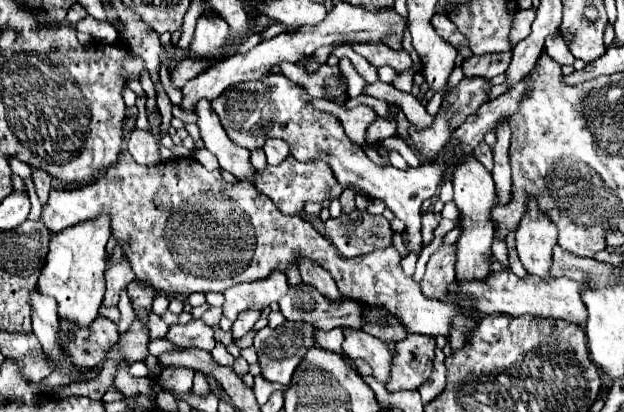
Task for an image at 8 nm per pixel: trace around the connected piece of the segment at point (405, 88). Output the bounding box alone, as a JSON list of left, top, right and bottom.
[392,66,416,92]

